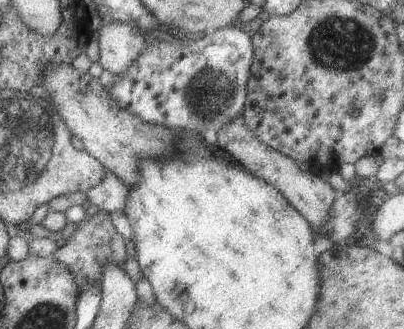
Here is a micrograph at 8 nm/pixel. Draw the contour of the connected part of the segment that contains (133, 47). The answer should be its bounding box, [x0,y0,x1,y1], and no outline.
[99,22,149,75]

